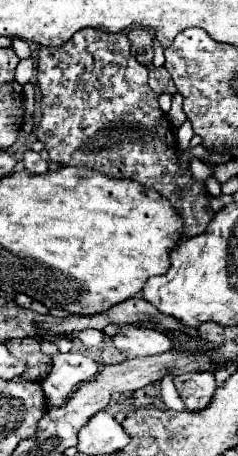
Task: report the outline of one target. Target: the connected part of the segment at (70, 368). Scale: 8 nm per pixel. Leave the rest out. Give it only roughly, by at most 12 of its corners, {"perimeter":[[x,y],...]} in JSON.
{"perimeter":[[55,353],[41,387],[59,407],[97,363],[83,353]]}

